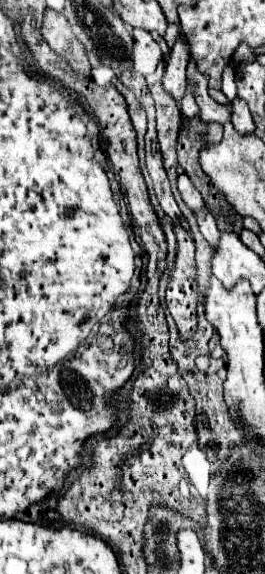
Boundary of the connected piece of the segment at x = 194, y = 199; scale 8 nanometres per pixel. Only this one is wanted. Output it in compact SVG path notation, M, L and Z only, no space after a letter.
M178 175L178 191L182 195L182 201L194 211L194 209L204 209L204 201L202 195L196 191L196 187L190 183L188 175Z

